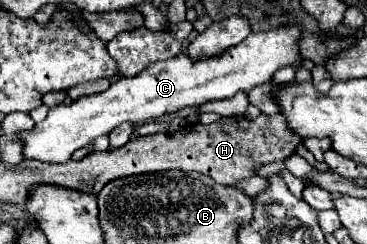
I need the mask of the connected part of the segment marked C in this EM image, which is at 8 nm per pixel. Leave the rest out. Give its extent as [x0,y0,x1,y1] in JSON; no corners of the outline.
[18,27,300,163]

